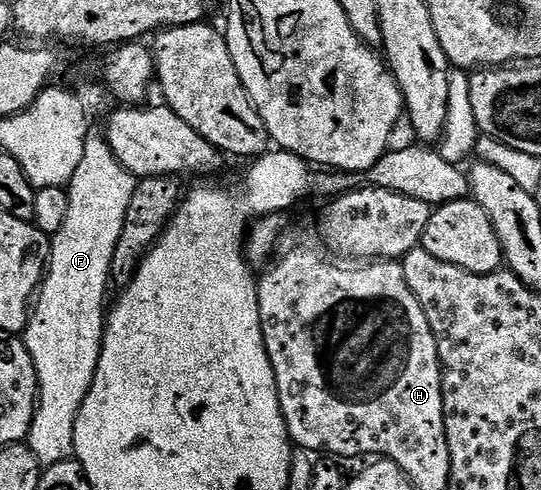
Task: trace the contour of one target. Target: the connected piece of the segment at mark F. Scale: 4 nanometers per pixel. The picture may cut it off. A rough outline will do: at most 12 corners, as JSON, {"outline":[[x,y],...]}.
{"outline":[[89,130],[22,341],[26,446],[74,455],[138,180]]}

